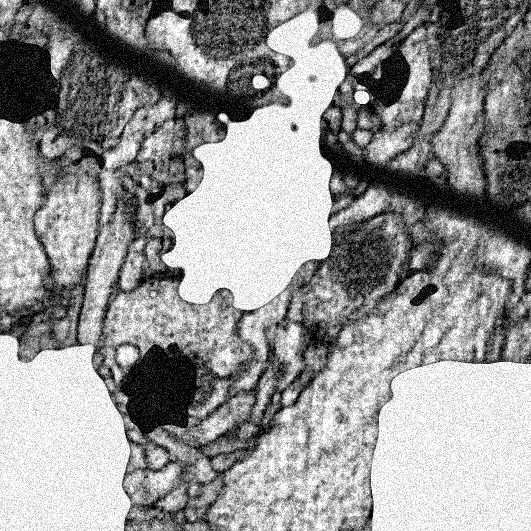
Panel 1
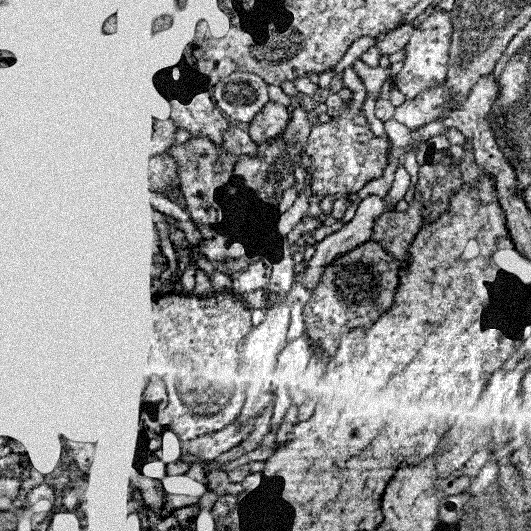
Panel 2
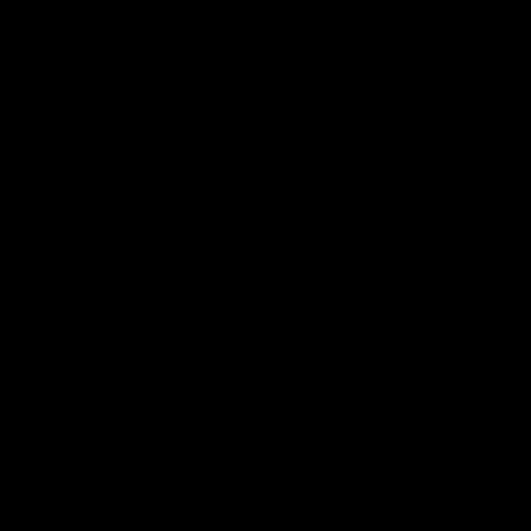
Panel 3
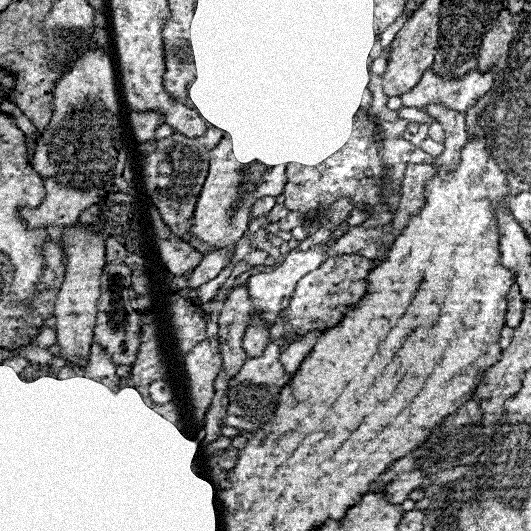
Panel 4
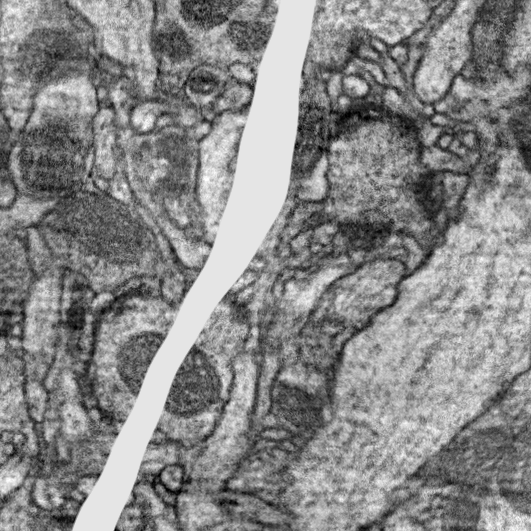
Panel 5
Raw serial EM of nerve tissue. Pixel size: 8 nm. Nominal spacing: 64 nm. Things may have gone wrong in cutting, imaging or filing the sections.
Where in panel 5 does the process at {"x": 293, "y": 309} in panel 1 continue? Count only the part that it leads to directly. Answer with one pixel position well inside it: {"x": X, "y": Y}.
{"x": 363, "y": 293}

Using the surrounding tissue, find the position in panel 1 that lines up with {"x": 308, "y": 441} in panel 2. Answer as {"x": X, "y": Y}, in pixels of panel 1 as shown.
{"x": 293, "y": 427}

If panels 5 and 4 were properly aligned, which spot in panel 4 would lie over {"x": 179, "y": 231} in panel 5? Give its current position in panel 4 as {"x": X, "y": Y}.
{"x": 172, "y": 240}

